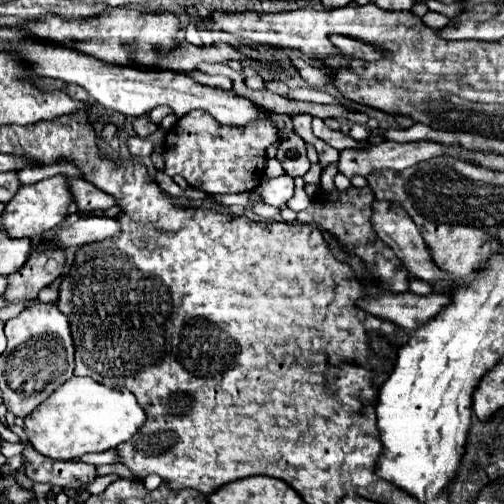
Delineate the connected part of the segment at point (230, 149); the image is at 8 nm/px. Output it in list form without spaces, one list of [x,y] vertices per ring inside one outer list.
[[[189,112],[187,116],[179,118],[165,136],[165,174],[181,174],[189,186],[207,194],[253,192],[261,184],[265,172],[265,152],[277,138],[275,128],[261,120],[243,128],[223,126],[225,130],[221,130],[221,136],[215,136],[217,128],[217,120],[207,116],[207,112]]]

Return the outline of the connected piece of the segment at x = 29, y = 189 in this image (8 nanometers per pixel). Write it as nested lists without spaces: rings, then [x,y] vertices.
[[[55,174],[37,184],[21,186],[19,192],[13,196],[13,200],[5,206],[3,230],[9,236],[29,236],[29,238],[39,236],[45,230],[55,228],[67,216],[71,202],[73,202],[73,196],[69,192],[69,178],[65,174]]]

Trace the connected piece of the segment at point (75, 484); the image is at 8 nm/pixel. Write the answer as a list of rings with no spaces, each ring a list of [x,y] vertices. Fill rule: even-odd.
[[[25,446],[23,456],[25,474],[33,482],[49,482],[71,490],[85,490],[97,478],[97,468],[93,464],[83,464],[75,460],[47,460],[47,456],[41,456],[31,446]]]

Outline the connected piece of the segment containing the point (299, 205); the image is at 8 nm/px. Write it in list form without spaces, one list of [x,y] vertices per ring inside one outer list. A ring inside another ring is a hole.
[[[303,177],[295,178],[295,196],[287,202],[287,206],[293,210],[293,212],[301,212],[301,210],[307,210],[313,200],[303,192],[304,180]]]

